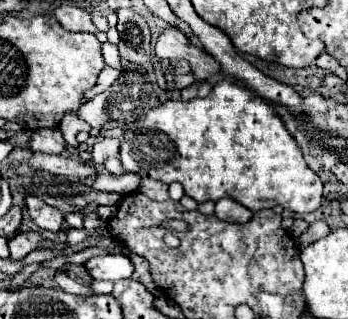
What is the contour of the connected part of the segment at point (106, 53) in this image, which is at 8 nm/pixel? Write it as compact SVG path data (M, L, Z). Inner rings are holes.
M109 41L102 44L102 55L107 65L122 71L118 48Z

